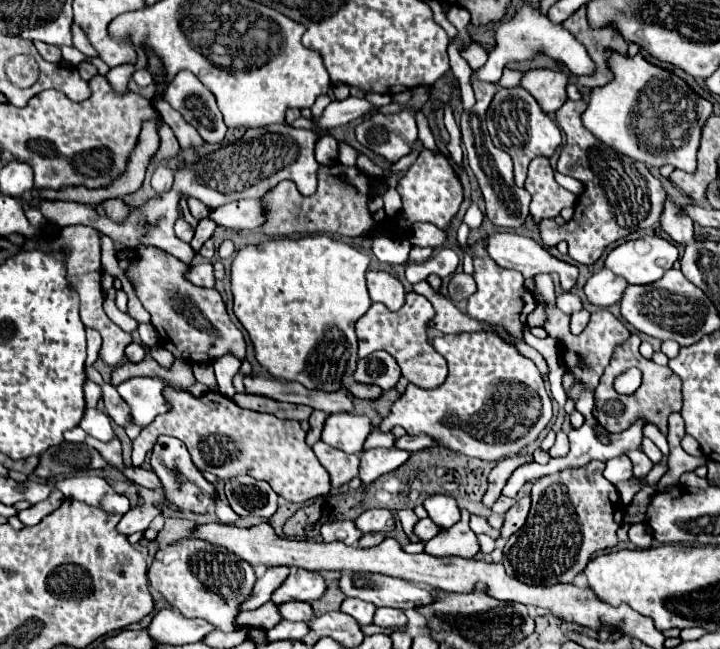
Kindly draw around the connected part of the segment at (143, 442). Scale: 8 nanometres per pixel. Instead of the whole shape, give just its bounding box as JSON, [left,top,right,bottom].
[133,391,331,503]

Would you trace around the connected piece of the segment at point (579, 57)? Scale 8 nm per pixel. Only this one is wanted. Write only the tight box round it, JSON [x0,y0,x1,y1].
[477,3,595,83]

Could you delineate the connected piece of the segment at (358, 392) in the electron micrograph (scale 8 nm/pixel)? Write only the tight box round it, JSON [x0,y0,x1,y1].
[349,383,383,399]

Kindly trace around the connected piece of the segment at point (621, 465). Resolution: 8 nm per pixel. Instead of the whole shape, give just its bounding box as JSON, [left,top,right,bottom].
[603,455,631,483]

